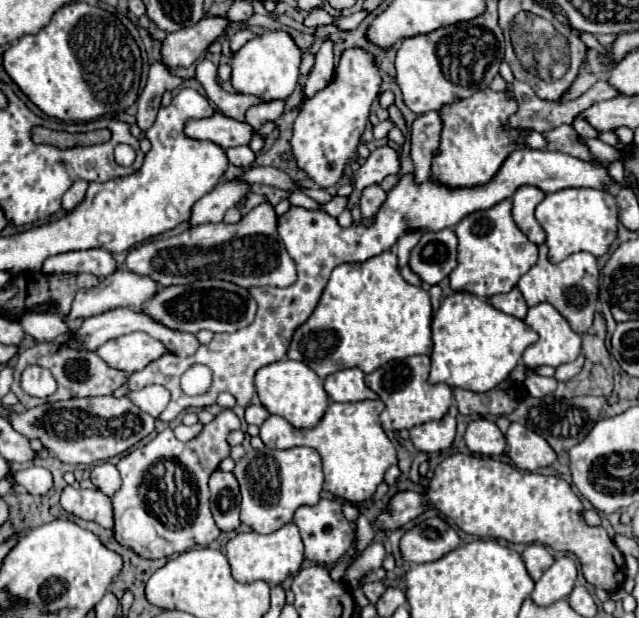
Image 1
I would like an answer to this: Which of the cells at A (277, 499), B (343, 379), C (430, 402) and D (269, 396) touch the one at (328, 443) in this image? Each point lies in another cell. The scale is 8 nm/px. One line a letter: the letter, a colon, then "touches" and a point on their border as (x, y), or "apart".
A: touches (306, 446)
B: touches (354, 401)
C: touches (381, 413)
D: touches (302, 427)

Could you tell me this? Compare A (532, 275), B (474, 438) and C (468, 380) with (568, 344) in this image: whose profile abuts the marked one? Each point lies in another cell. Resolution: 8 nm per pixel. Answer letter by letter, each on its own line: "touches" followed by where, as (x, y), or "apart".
A: touches (559, 313)
B: apart
C: touches (532, 343)

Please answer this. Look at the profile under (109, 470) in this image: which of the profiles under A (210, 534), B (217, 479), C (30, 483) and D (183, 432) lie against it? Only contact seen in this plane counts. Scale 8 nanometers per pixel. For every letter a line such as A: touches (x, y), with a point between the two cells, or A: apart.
A: touches (120, 480)
B: apart
C: apart
D: apart

